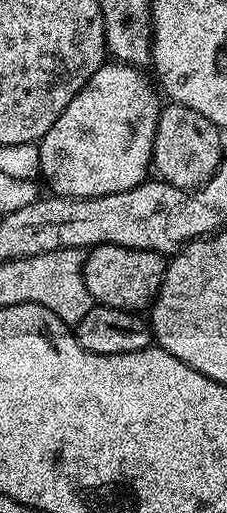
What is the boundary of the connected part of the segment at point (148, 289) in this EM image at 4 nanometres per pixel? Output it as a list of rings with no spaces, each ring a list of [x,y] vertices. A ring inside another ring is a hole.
[[[119,245],[93,246],[85,254],[82,263],[84,283],[95,303],[131,311],[145,310],[153,302],[154,296],[162,286],[162,276],[166,274],[166,267],[167,262],[163,254]]]

